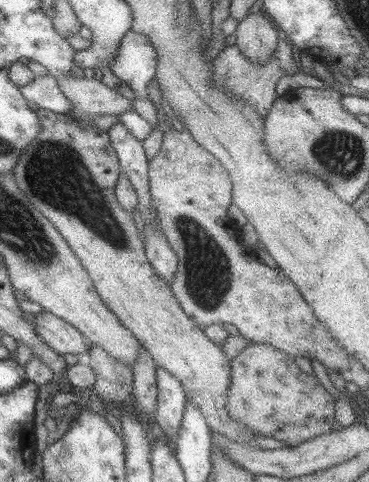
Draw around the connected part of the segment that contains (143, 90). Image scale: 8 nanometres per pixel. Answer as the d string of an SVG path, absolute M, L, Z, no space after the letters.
M130 29L122 36L109 68L131 87L136 98L147 99L148 83L155 79L157 63L157 53L147 37Z

